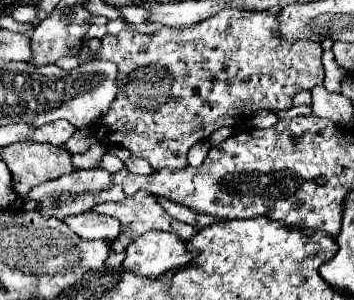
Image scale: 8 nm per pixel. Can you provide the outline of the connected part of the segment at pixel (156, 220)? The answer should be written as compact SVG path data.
M140 189L140 191L136 191L134 195L126 197L124 201L118 201L118 203L102 203L102 205L96 205L96 207L92 207L92 211L94 211L94 213L100 213L100 215L116 217L116 219L120 221L120 237L116 237L116 241L112 241L112 253L120 253L120 251L124 251L124 249L128 247L130 241L138 239L142 233L152 231L152 229L156 229L156 231L170 231L170 233L176 233L178 237L184 237L184 241L190 241L192 235L196 233L196 227L192 227L192 225L184 225L184 223L176 221L174 217L170 217L170 215L162 209L162 205L158 203L156 195L148 193L146 189Z

